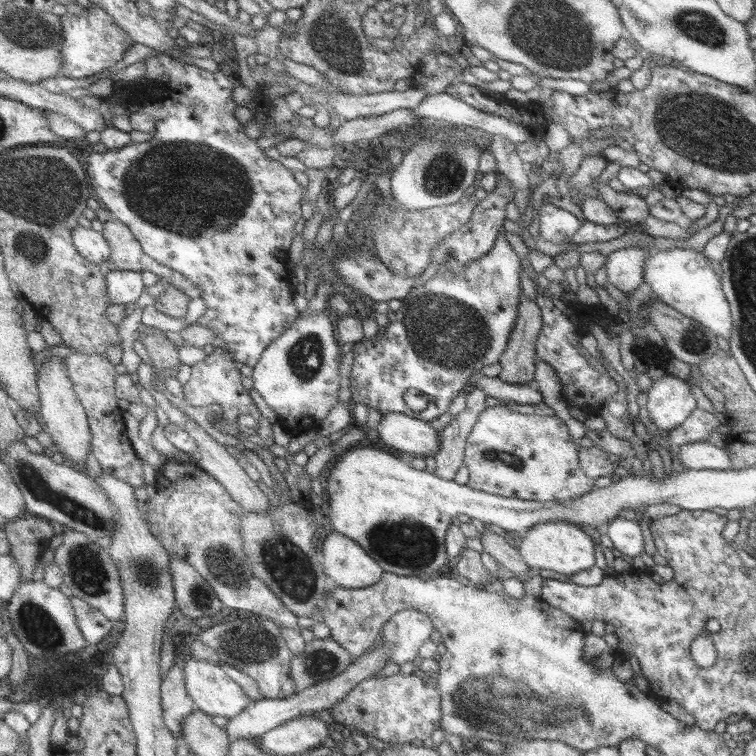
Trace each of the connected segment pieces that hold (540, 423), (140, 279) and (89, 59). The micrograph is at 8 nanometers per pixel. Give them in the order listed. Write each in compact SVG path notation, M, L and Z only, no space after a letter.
M505 404L484 407L468 435L463 465L470 474L465 486L532 502L572 502L594 490L595 481L580 469L579 447L560 417L520 414Z
M108 271L109 288L107 288L111 304L132 304L144 296L146 284L144 276L136 271Z
M96 4L86 8L81 16L64 15L65 42L64 42L64 70L62 74L74 78L83 79L86 76L94 76L104 70L112 69L120 61L125 60L126 53L136 45L136 41L130 34L116 23L110 12L103 10Z

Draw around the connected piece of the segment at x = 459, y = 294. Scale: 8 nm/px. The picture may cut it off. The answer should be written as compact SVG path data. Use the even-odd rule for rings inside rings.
M504 227L498 233L498 239L494 243L486 256L475 260L474 262L467 262L466 266L463 266L463 274L436 274L434 277L429 279L423 285L419 287L412 287L412 290L402 299L402 306L399 311L393 312L389 311L390 324L387 327L380 327L380 330L386 328L385 337L376 335L372 339L364 338L360 342L354 343L354 349L351 351L355 354L354 363L351 371L351 383L349 390L351 392L351 398L353 404L366 404L369 408L373 408L382 414L388 414L389 412L396 414L412 414L417 419L422 419L423 422L430 423L437 416L444 414L448 411L448 406L460 392L467 390L466 384L468 384L471 374L476 371L482 370L484 366L490 366L490 364L498 364L504 349L509 341L509 336L511 335L513 326L515 325L515 320L517 317L518 305L520 304L521 295L521 264L520 258L514 252L514 249L506 241L506 229ZM408 388L418 388L423 393L428 396L428 407L421 412L413 412L408 409L406 403L404 403L404 392Z

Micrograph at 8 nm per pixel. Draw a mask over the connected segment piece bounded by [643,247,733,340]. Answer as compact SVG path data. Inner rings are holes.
M679 247L652 251L646 259L643 279L652 287L654 298L695 320L715 337L731 339L733 322L728 299L722 290L721 278L702 253Z

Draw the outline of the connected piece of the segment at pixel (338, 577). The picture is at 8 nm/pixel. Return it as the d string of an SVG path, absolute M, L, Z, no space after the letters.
M340 533L328 534L319 546L325 574L335 587L358 590L376 585L384 570L357 542Z

